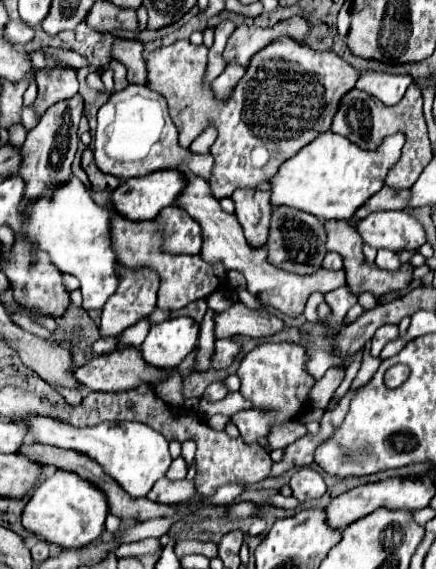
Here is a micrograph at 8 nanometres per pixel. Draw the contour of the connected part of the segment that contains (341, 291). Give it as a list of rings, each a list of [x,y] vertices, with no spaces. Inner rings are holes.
[[[348,286],[339,287],[339,289],[335,289],[335,291],[331,291],[331,293],[325,295],[325,301],[333,309],[333,315],[325,323],[329,327],[329,333],[337,333],[341,329],[341,323],[343,323],[345,313],[357,303],[357,299],[359,297],[353,295],[353,291],[350,291]]]

